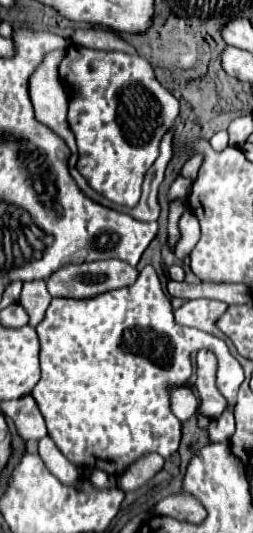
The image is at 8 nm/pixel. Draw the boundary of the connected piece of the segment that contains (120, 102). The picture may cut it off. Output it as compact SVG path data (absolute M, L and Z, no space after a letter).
M69 45L63 61L59 63L59 75L65 83L73 85L73 93L75 93L75 97L69 103L67 121L77 141L79 173L99 195L107 197L113 203L135 207L141 197L141 185L145 173L159 155L159 143L163 135L173 127L179 115L179 101L159 85L151 65L143 57L121 53L121 51L97 51L81 45Z

